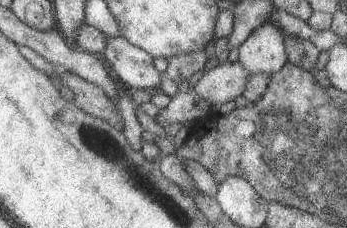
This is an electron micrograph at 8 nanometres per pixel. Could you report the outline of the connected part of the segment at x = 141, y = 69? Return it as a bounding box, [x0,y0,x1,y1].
[101,36,163,90]

